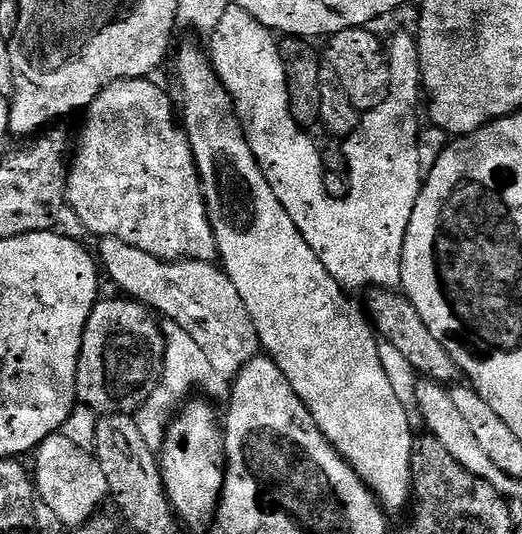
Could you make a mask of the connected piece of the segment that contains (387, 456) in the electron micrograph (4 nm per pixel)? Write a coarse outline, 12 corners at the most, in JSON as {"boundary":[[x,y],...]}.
{"boundary":[[210,55],[181,127],[262,351],[388,513],[408,405],[277,202]]}

